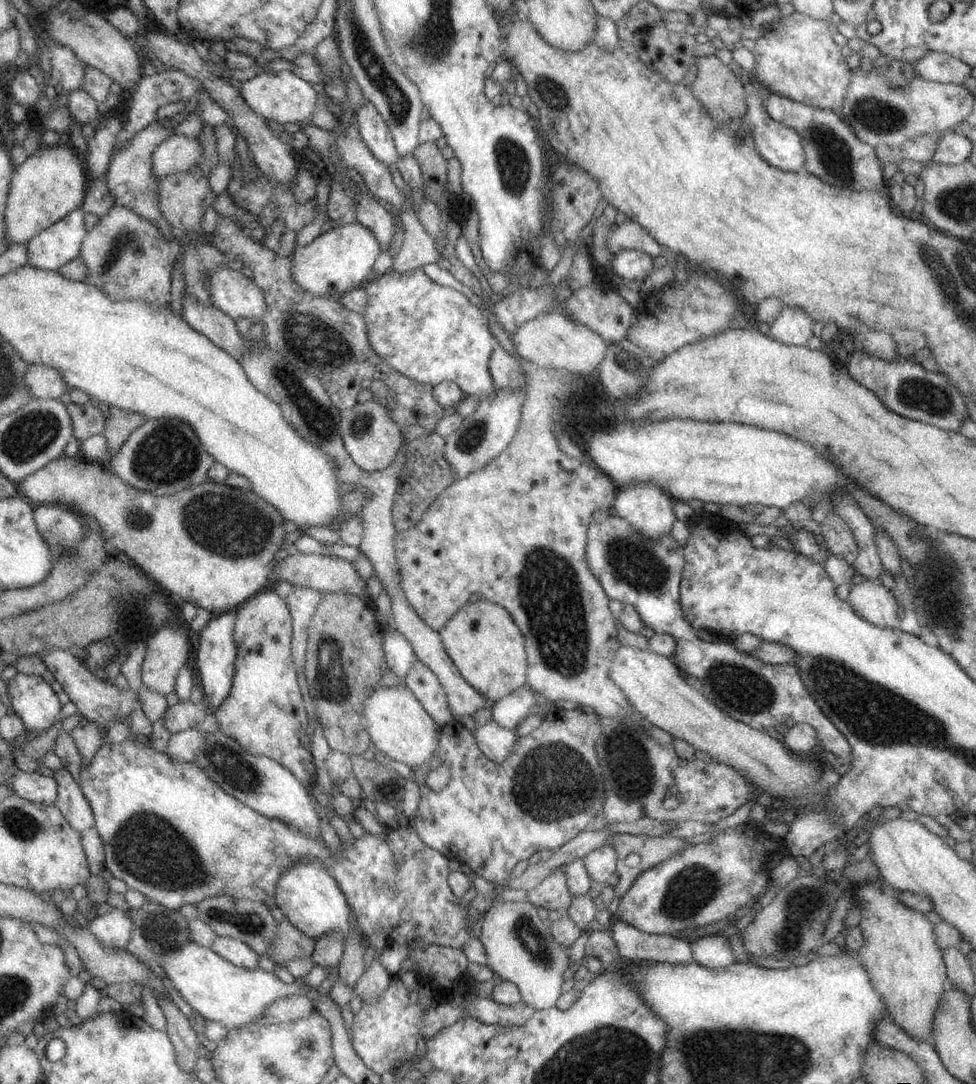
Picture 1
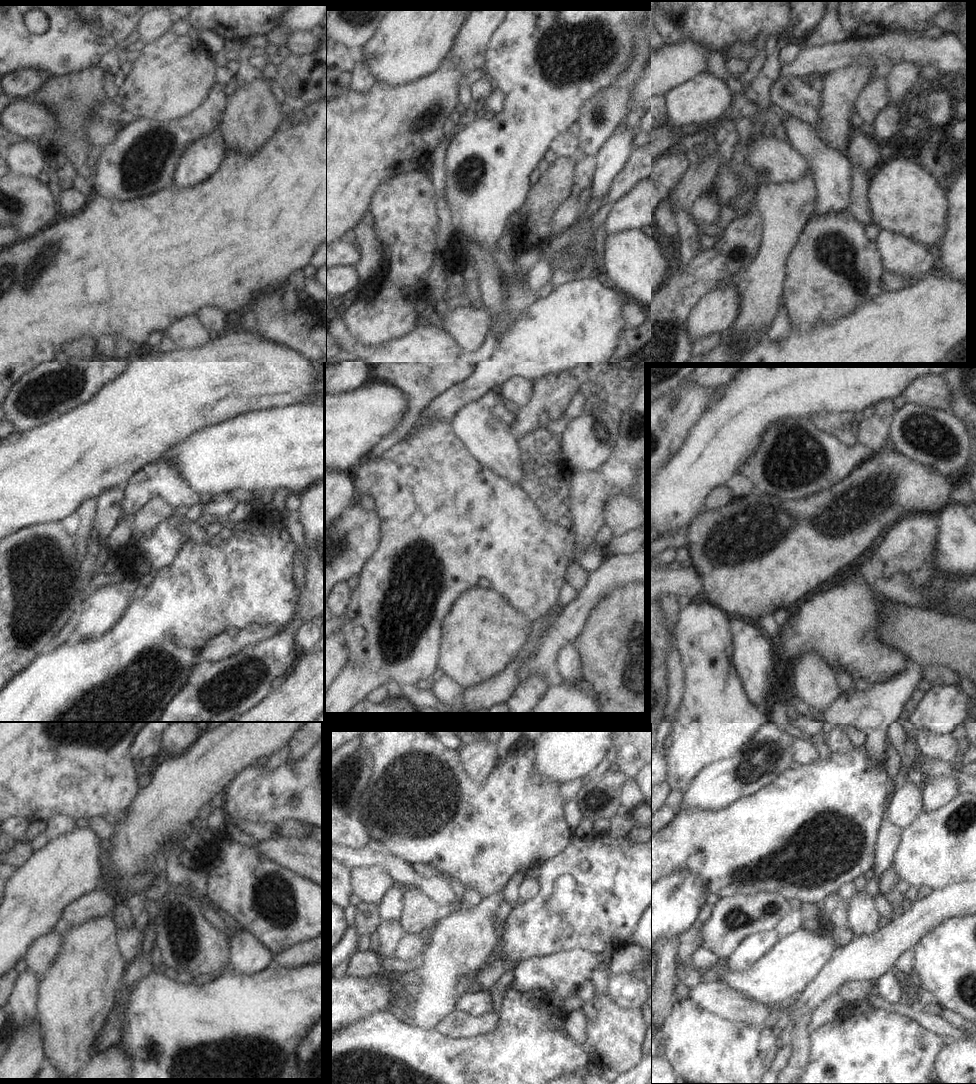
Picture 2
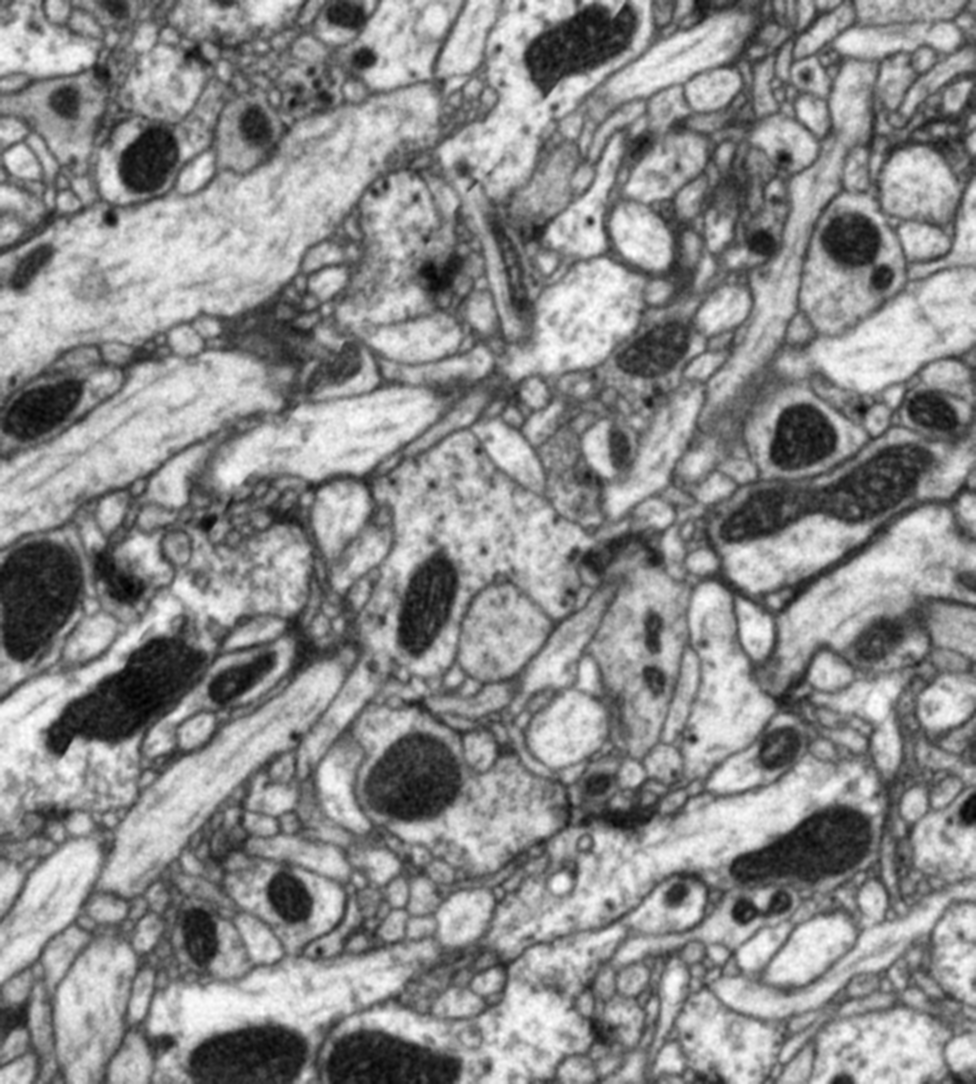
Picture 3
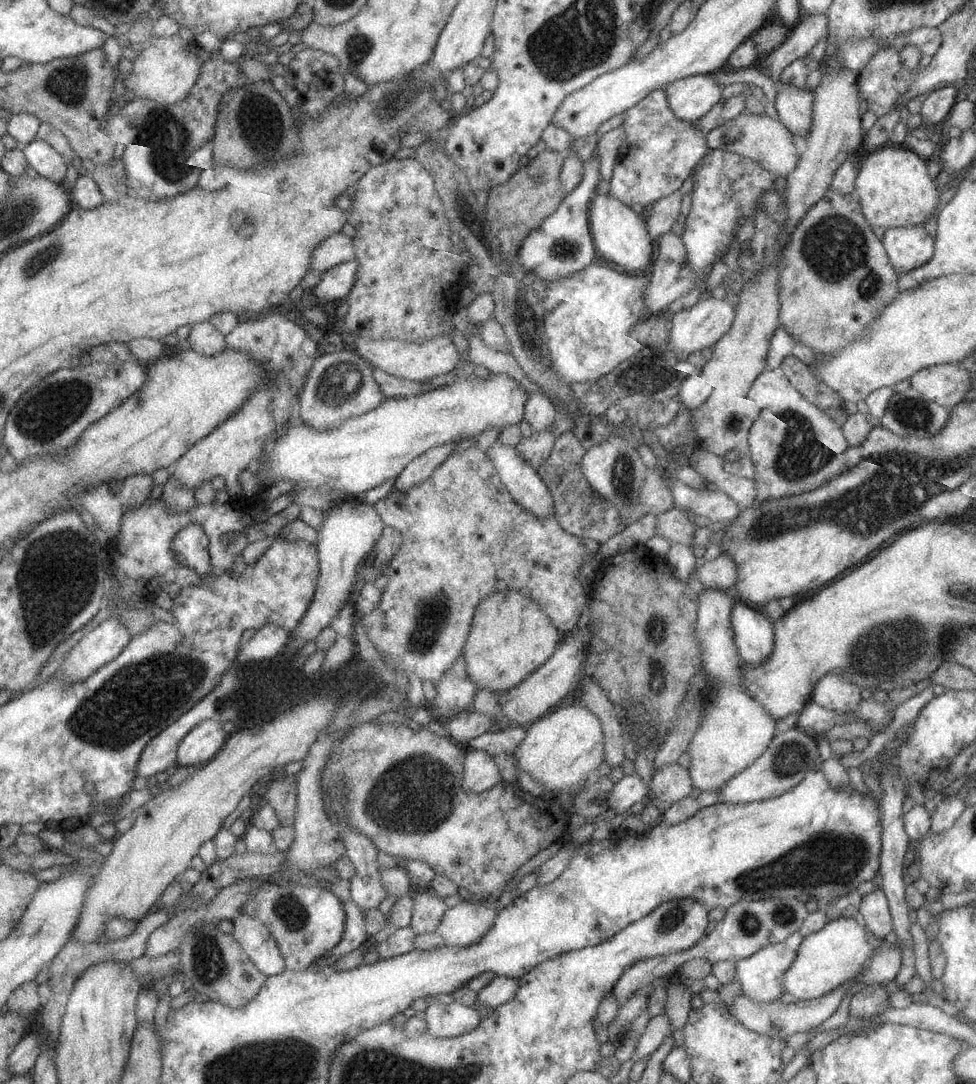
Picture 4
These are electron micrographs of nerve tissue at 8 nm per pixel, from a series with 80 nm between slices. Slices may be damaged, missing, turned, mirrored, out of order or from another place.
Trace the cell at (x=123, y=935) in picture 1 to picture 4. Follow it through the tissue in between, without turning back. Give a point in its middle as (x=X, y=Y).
(x=874, y=909)

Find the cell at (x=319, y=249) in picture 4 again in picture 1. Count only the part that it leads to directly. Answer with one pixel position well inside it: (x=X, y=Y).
(x=630, y=236)

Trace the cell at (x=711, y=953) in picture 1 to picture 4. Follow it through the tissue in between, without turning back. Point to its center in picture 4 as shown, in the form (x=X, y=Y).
(x=250, y=933)

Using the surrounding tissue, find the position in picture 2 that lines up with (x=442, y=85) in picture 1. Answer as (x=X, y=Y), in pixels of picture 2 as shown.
(x=549, y=96)

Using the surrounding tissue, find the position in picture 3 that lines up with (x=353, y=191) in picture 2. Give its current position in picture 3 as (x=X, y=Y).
(x=344, y=191)

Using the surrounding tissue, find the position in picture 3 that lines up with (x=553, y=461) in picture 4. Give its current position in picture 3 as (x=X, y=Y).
(x=552, y=447)

